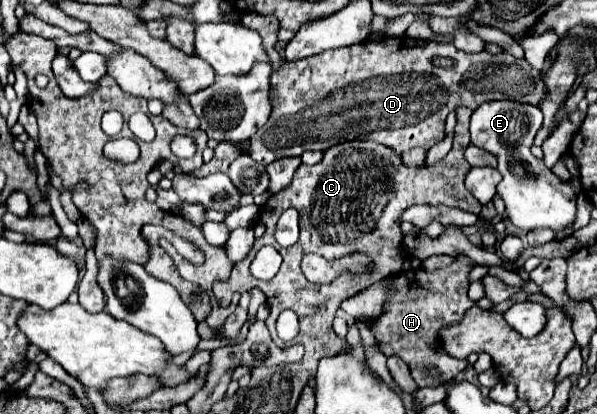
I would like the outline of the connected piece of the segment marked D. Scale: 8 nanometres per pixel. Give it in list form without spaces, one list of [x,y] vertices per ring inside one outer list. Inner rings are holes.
[[[408,35],[382,37],[380,41],[364,41],[362,45],[352,45],[350,49],[334,49],[330,53],[320,53],[318,57],[284,63],[278,71],[272,73],[270,79],[270,121],[248,141],[232,145],[240,145],[244,153],[260,165],[268,165],[282,157],[300,157],[304,151],[310,149],[326,151],[340,141],[352,139],[372,139],[402,155],[408,149],[430,149],[434,143],[442,141],[446,137],[446,115],[458,105],[478,109],[484,101],[500,99],[538,105],[538,101],[542,99],[542,73],[530,67],[524,59],[514,59],[510,53],[464,53],[460,49],[454,49],[454,45],[412,39]],[[434,57],[448,57],[454,61],[454,67],[440,69],[432,63]]]

